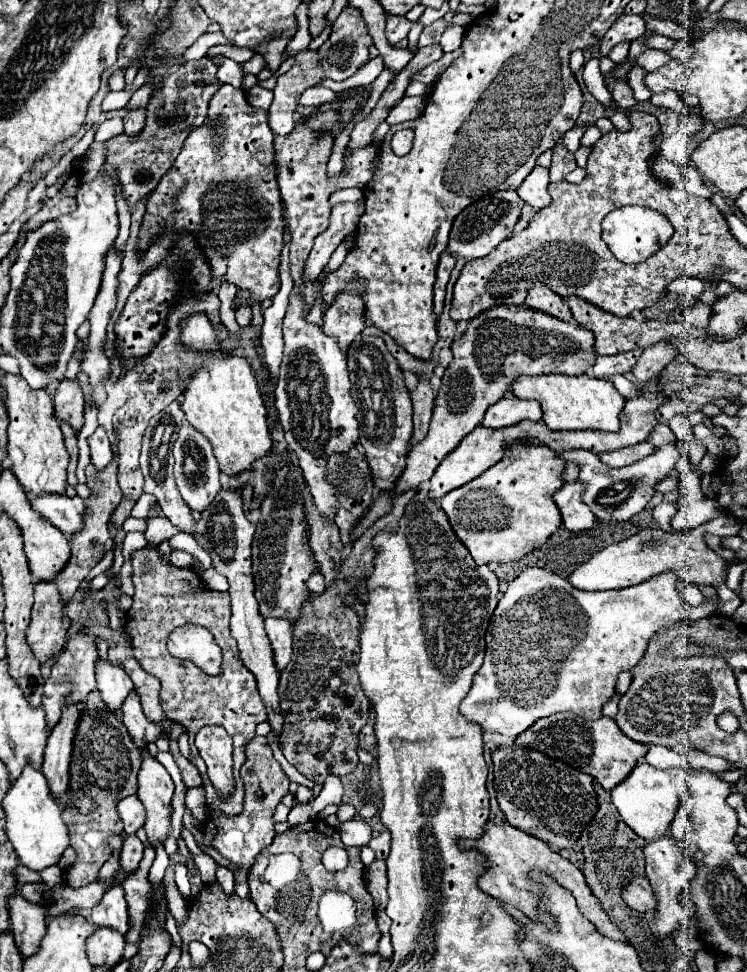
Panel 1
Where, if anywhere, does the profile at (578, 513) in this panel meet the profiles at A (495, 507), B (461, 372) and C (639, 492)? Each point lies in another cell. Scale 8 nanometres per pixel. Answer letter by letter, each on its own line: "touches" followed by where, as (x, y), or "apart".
A: touches (556, 503)
B: apart
C: touches (586, 502)

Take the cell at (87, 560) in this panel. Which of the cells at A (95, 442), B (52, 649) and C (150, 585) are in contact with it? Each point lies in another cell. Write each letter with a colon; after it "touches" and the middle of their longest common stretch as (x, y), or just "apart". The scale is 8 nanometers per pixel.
A: touches (102, 468)
B: touches (59, 592)
C: apart

